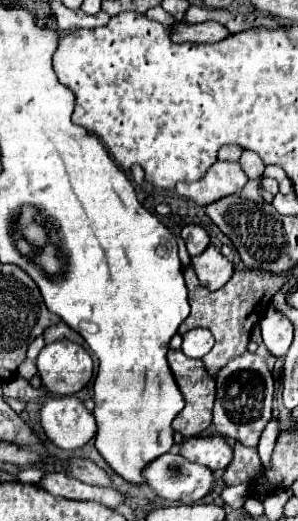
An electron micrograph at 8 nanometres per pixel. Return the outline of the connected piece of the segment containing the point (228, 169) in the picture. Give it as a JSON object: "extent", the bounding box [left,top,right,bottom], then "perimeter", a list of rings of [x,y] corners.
{"extent":[175,161,249,207],"perimeter":[[[217,161],[215,167],[211,167],[201,181],[179,183],[179,187],[175,187],[175,191],[181,197],[187,197],[187,199],[195,201],[197,205],[205,207],[211,201],[239,193],[247,181],[249,179],[243,173],[239,163]]]}

